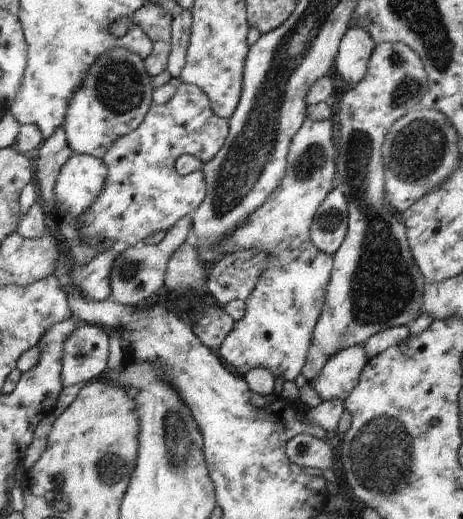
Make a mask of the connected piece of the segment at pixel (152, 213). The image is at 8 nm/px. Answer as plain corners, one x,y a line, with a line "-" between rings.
180,83
175,95
166,104
154,104
142,124
131,133
116,139
101,158
107,168
103,191
77,220
77,233
84,246
94,246
105,239
112,239
118,246
135,247
154,241
168,232
186,215
196,212
205,199
205,177
200,170
186,176
178,175
175,162
179,156
189,154
204,164
210,162
224,146
229,133
226,119
216,116
208,97
196,85

